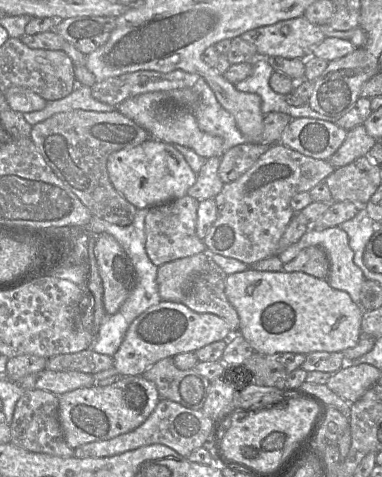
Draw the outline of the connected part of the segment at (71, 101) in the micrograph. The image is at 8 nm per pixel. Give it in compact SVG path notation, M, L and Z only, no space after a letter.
M77 85L74 90L65 98L55 101L46 102L42 110L23 113L23 118L34 126L54 114L60 112L67 112L71 110L85 110L95 112L110 112L115 110L116 107L96 100L91 94L89 86Z

